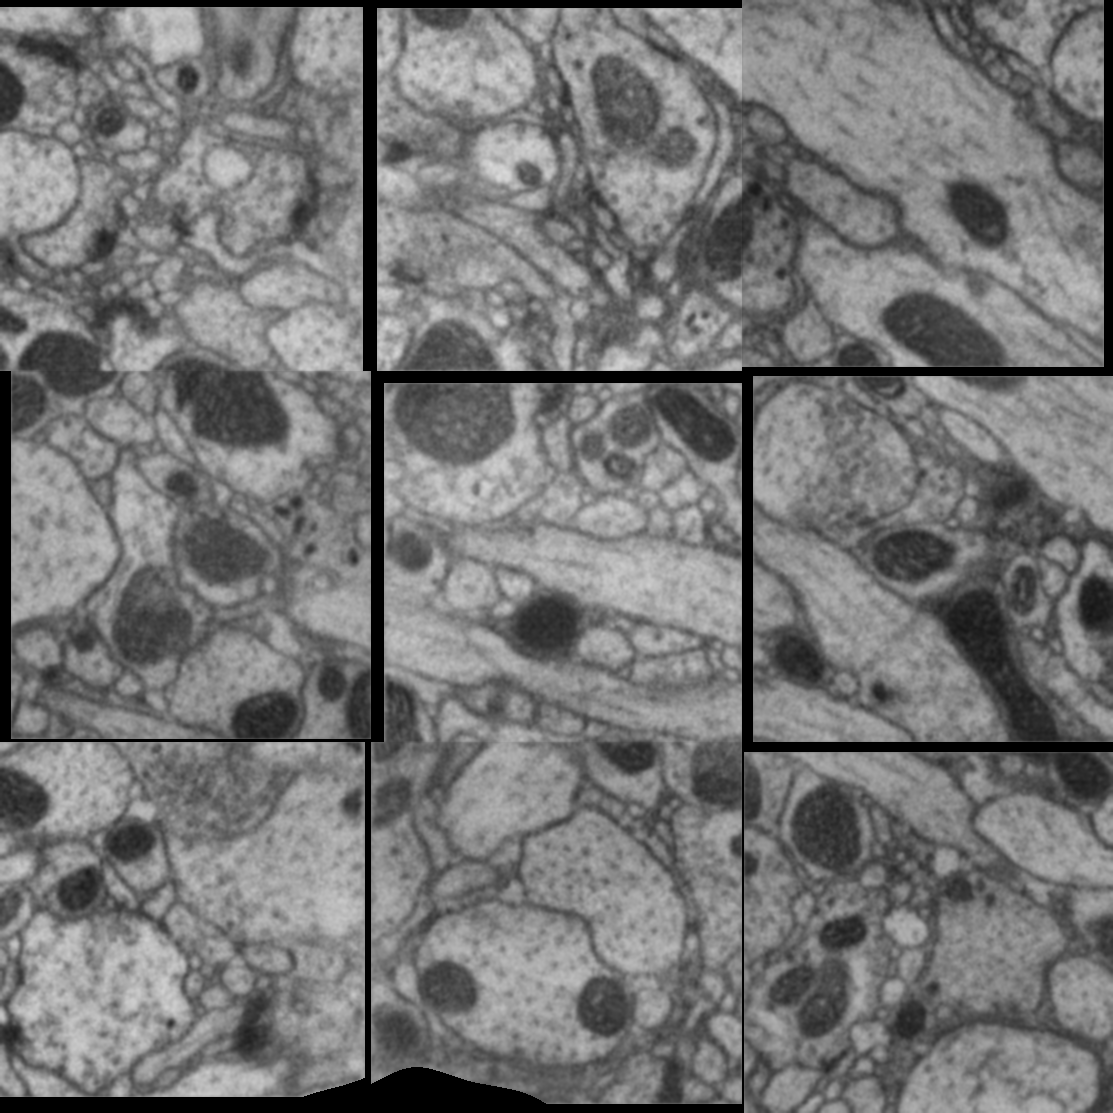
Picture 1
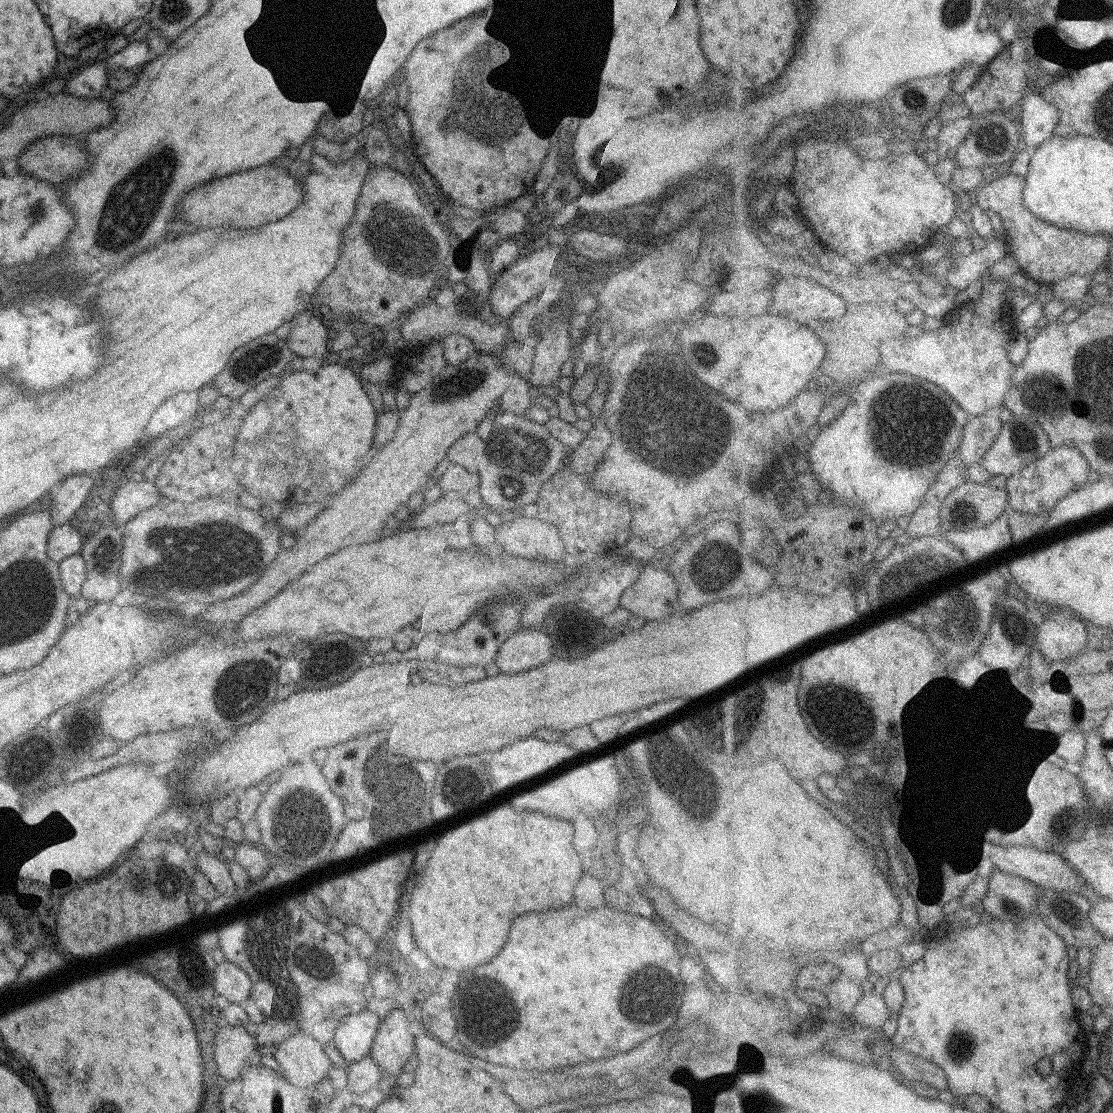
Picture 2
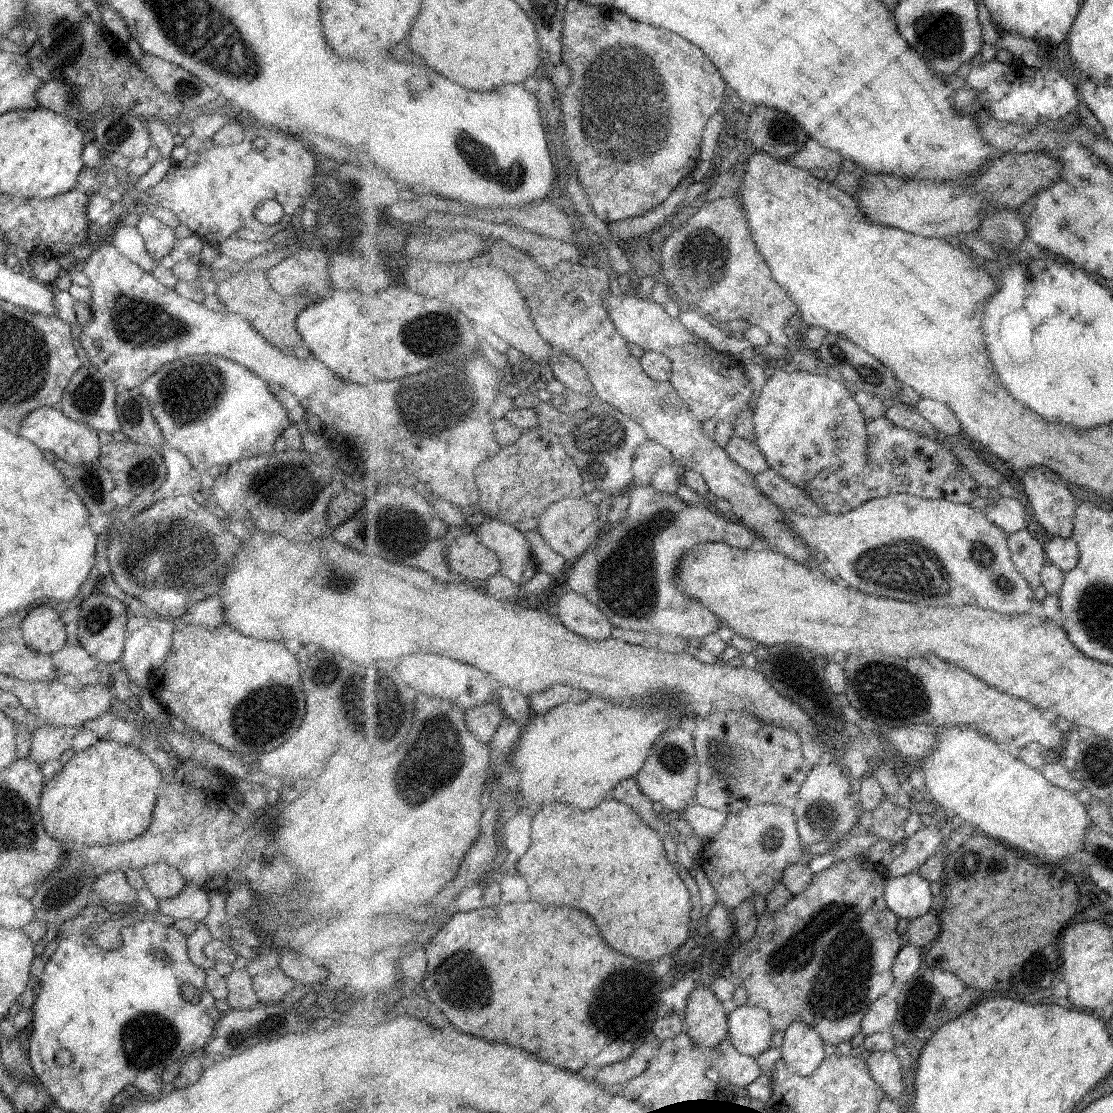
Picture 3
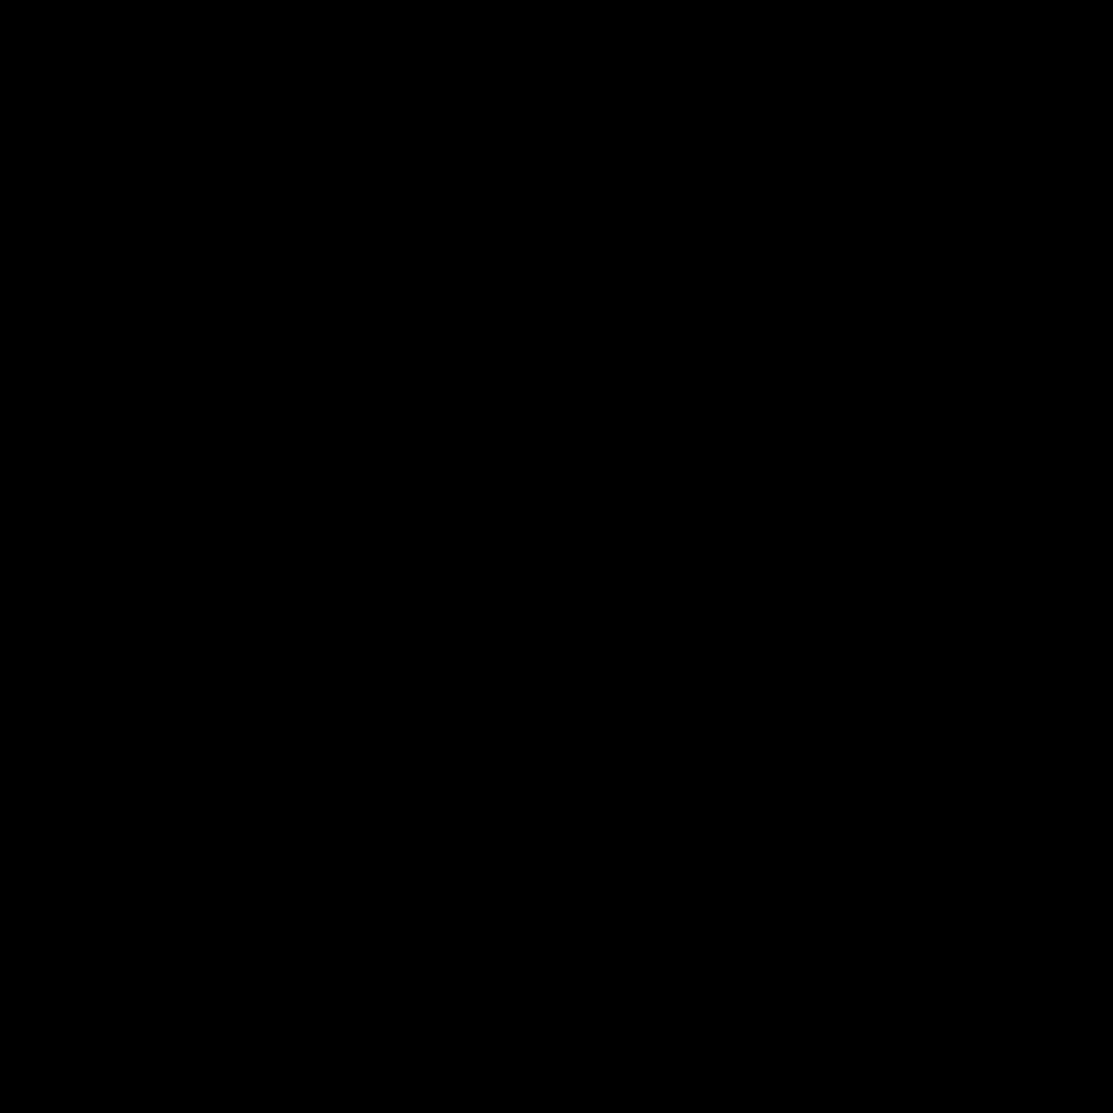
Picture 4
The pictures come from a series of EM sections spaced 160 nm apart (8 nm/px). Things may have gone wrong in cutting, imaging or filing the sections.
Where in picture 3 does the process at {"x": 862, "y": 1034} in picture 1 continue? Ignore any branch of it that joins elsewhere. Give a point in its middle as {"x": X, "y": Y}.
{"x": 882, "y": 1016}

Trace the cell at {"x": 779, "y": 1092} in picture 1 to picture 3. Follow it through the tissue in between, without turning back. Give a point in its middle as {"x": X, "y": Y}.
{"x": 803, "y": 1050}

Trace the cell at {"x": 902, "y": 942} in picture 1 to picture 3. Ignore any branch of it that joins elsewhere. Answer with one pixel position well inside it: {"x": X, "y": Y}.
{"x": 910, "y": 896}

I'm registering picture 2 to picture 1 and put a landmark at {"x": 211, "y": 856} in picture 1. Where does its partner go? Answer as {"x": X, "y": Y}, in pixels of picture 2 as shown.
{"x": 885, "y": 874}

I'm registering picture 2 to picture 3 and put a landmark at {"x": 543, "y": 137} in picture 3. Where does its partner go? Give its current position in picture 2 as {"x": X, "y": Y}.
{"x": 575, "y": 127}

